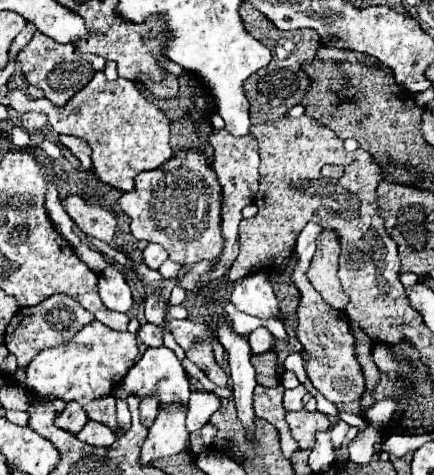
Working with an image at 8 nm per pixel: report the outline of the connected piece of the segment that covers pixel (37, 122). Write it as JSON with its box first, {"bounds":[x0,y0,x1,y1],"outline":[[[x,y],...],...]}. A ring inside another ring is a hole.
{"bounds":[22,114,48,134],"outline":[[[22,114],[22,128],[28,132],[28,134],[34,134],[34,132],[38,132],[40,128],[44,128],[46,124],[48,124],[48,120],[46,120],[46,116],[44,114]]]}

